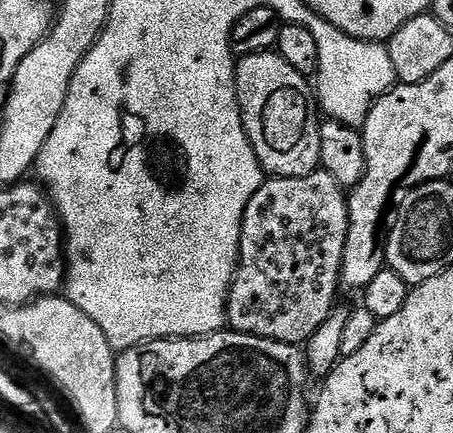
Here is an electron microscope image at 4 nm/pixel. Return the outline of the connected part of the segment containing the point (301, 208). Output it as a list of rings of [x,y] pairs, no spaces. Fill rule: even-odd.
[[[318,169],[303,177],[266,178],[243,213],[241,258],[237,260],[237,274],[233,276],[225,310],[228,326],[260,339],[294,345],[308,343],[333,314],[337,291],[342,290],[341,266],[348,228],[349,201],[331,173]]]

